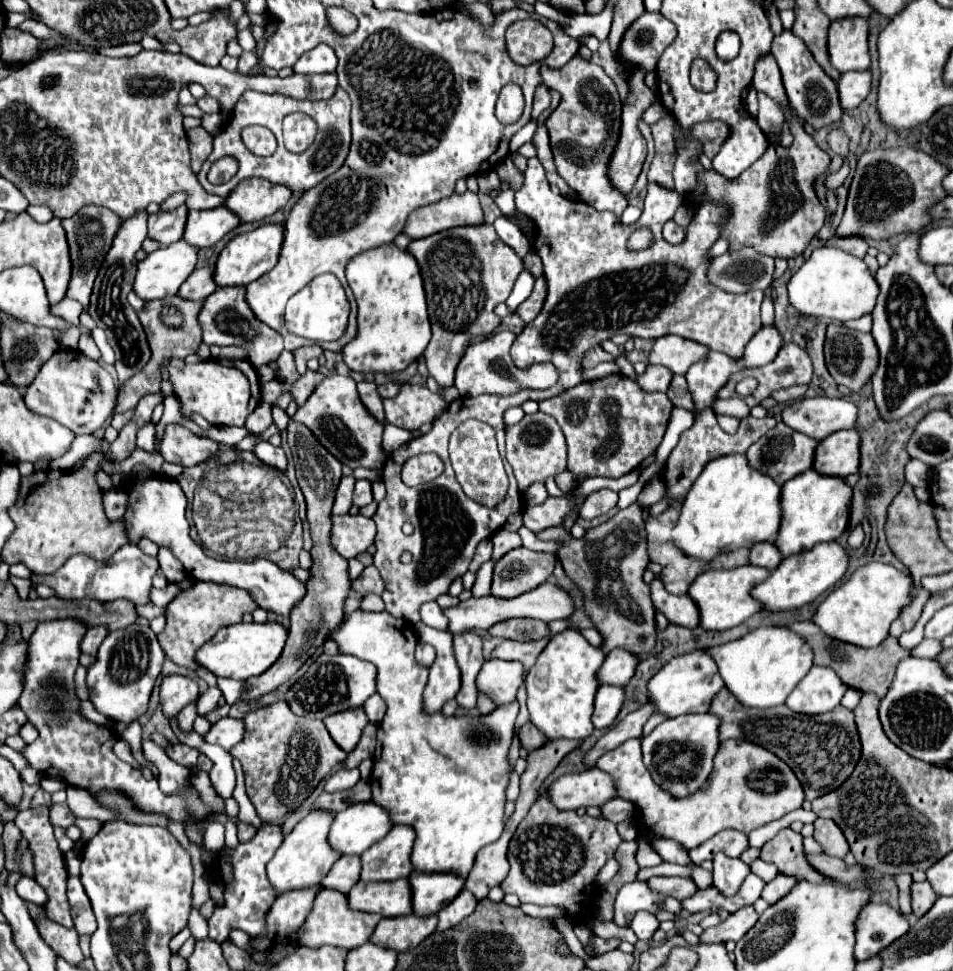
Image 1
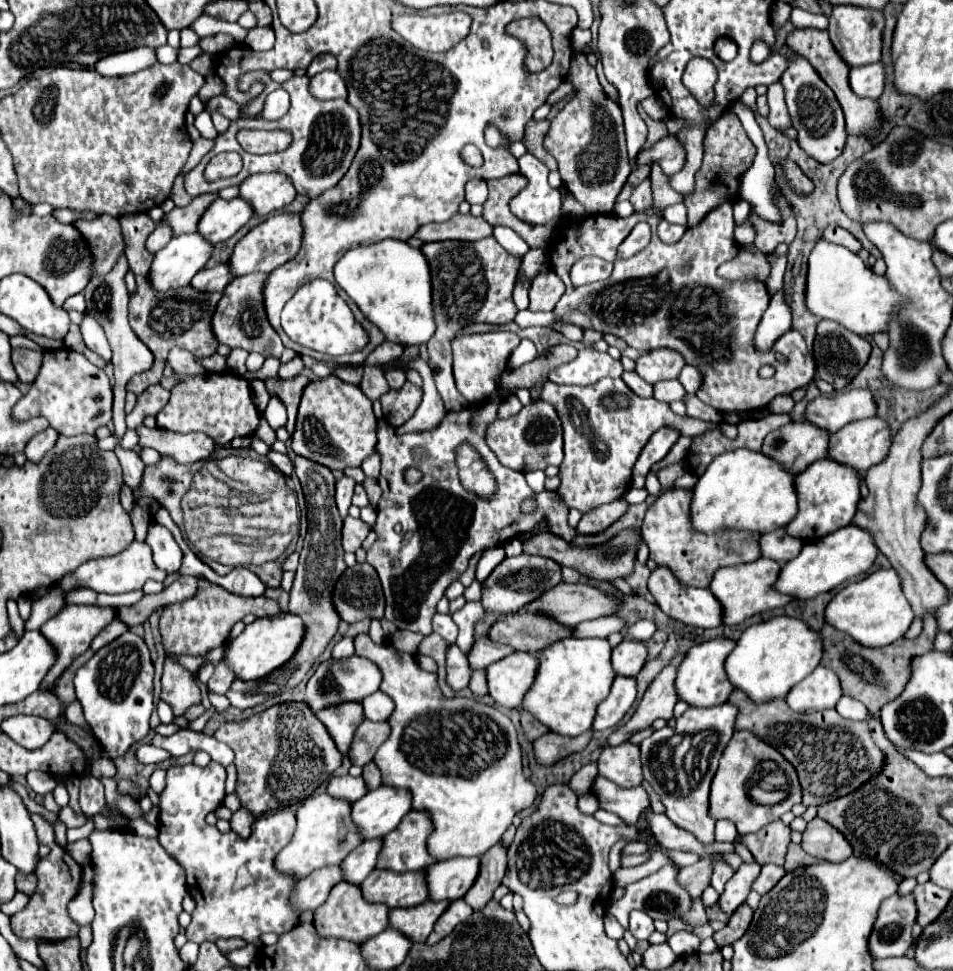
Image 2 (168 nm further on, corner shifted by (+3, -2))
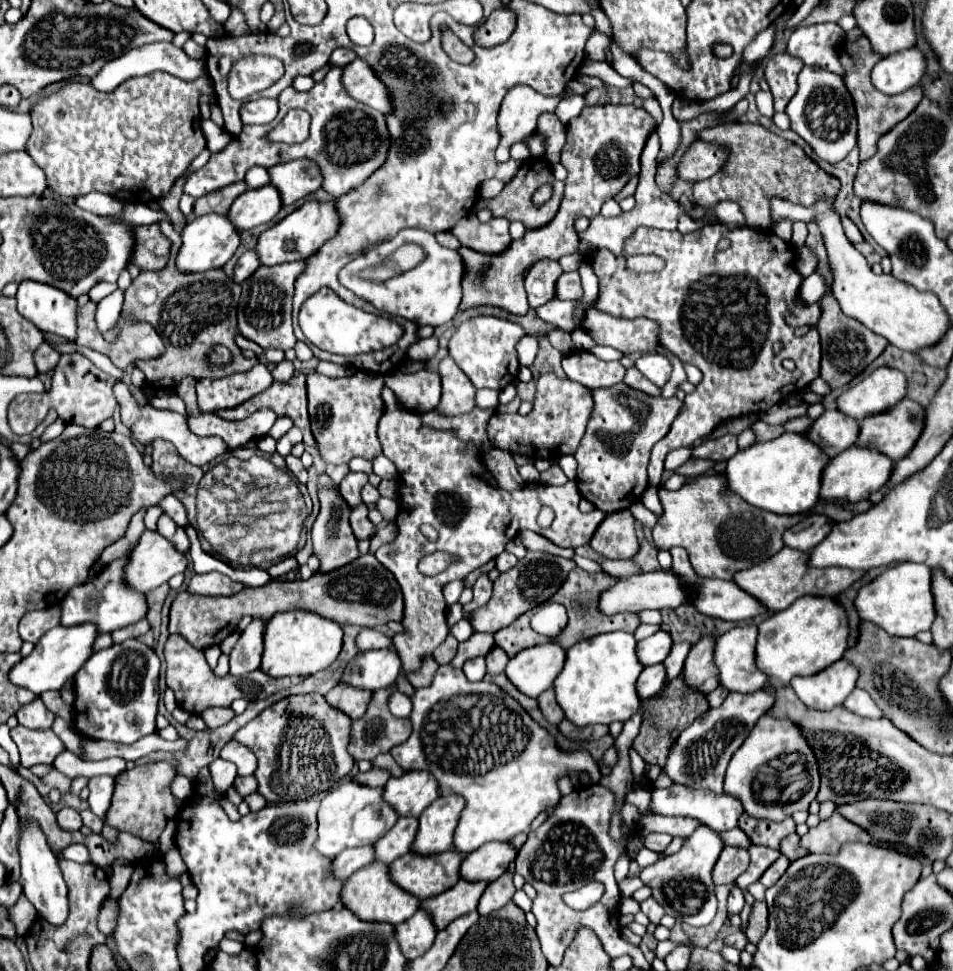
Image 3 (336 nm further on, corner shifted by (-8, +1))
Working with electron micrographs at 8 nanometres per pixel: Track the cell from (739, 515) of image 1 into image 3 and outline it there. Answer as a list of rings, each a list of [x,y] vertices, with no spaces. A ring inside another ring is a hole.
[[[783,433],[773,441],[755,443],[749,449],[739,451],[727,463],[727,489],[737,491],[747,503],[759,509],[777,515],[803,515],[819,501],[821,475],[827,463],[829,457],[803,433]]]

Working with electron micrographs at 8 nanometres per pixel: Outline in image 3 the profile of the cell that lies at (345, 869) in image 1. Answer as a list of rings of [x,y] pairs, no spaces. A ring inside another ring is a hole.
[[[399,817],[395,827],[391,827],[391,831],[387,831],[387,835],[375,843],[375,859],[389,865],[401,855],[409,853],[417,835],[417,827],[419,821],[415,817]]]

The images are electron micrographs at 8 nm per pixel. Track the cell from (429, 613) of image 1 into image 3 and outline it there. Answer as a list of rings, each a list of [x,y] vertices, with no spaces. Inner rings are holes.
[[[461,619],[457,625],[451,627],[451,635],[457,639],[457,641],[467,641],[471,635],[473,635],[473,629],[469,625],[467,619]]]

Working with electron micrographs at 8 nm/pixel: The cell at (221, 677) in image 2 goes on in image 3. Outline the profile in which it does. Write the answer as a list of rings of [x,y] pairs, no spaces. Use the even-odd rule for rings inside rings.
[[[255,617],[247,629],[241,633],[241,639],[231,651],[231,675],[249,675],[251,671],[261,667],[261,655],[263,655],[263,631],[267,621]]]

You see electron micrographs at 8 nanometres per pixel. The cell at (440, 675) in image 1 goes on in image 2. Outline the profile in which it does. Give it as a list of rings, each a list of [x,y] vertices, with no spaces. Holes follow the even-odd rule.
[[[450,644],[446,650],[446,684],[454,692],[460,692],[462,688],[468,686],[470,676],[472,676],[472,670],[468,666],[468,658],[460,652],[456,644]]]

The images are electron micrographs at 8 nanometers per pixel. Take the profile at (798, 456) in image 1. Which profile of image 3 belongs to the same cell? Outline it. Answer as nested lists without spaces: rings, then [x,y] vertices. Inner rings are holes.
[[[839,409],[825,411],[807,431],[807,437],[823,447],[829,457],[835,457],[855,445],[855,439],[859,437],[859,423],[849,415],[843,415]]]

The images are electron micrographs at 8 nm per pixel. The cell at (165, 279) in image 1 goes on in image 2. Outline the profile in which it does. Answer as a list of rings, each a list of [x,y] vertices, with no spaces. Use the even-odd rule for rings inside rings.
[[[198,232],[176,236],[154,254],[148,282],[158,292],[188,286],[194,274],[204,268],[210,254],[212,244]]]

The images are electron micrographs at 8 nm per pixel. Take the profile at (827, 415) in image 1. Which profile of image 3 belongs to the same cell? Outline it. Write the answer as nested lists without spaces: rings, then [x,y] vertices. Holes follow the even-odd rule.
[[[879,367],[867,379],[849,387],[837,399],[839,409],[859,423],[879,411],[895,407],[907,395],[907,375],[893,367]]]

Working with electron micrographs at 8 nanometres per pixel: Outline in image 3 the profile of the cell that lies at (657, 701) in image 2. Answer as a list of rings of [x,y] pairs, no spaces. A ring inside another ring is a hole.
[[[703,635],[693,645],[685,661],[685,681],[703,693],[711,693],[719,685],[719,671],[715,671],[713,649],[715,649],[715,637]]]

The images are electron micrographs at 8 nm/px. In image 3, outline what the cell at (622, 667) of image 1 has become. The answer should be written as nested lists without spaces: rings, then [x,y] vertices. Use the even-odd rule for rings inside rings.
[[[661,629],[655,635],[651,635],[651,637],[637,643],[637,657],[645,667],[655,665],[655,663],[661,663],[669,655],[671,647],[673,647],[671,633]]]

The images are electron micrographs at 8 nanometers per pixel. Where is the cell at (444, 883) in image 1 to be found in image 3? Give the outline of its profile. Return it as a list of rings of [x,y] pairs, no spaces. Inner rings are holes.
[[[487,843],[463,859],[461,877],[491,883],[507,871],[509,863],[517,859],[517,853],[513,843]]]

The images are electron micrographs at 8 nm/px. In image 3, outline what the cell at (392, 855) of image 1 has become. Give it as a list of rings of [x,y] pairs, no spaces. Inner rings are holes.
[[[461,795],[439,797],[431,803],[419,819],[419,831],[413,843],[413,851],[419,855],[433,855],[453,847],[453,833],[465,803]]]

